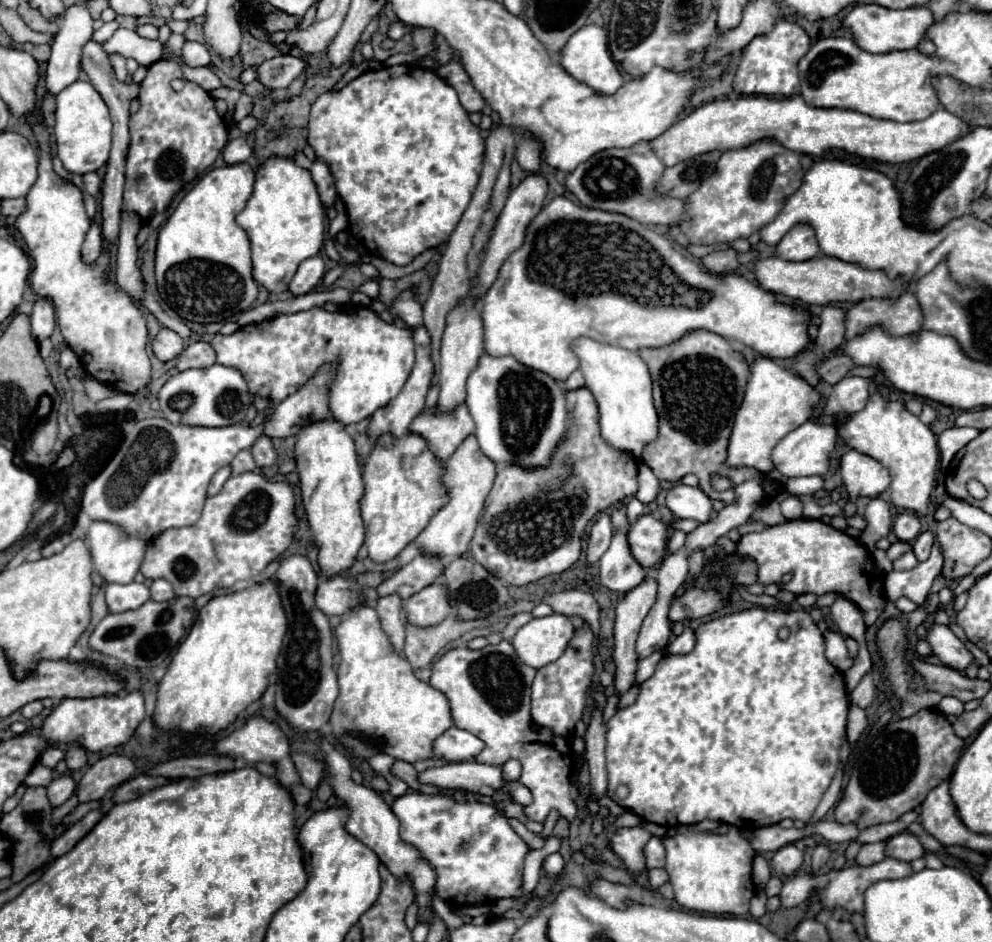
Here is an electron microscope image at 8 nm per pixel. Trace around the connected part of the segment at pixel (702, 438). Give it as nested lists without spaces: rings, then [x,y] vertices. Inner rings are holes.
[[[706,330],[690,332],[682,340],[664,348],[642,348],[638,354],[650,368],[654,380],[654,406],[660,418],[660,434],[656,442],[648,444],[642,452],[642,462],[656,474],[656,478],[676,482],[686,474],[694,474],[706,496],[724,504],[734,502],[734,488],[716,492],[710,486],[710,474],[716,472],[728,476],[734,486],[758,478],[764,488],[764,498],[776,498],[782,490],[780,482],[770,480],[756,468],[734,468],[726,464],[734,416],[744,400],[750,376],[750,366],[744,356],[736,352],[726,338]]]

